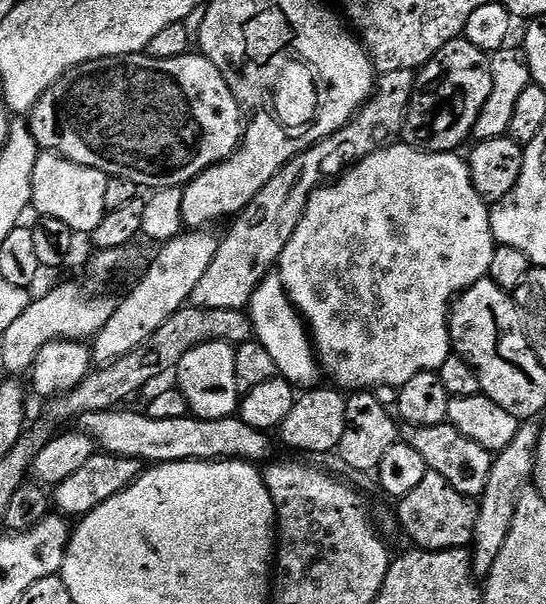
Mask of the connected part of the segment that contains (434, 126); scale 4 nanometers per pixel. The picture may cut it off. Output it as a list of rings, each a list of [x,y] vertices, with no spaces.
[[[465,40],[449,42],[438,57],[417,71],[414,95],[408,104],[408,112],[402,125],[401,137],[405,145],[415,146],[418,150],[427,150],[429,154],[449,154],[457,151],[462,148],[458,146],[471,141],[474,125],[490,96],[492,96],[490,54]]]

